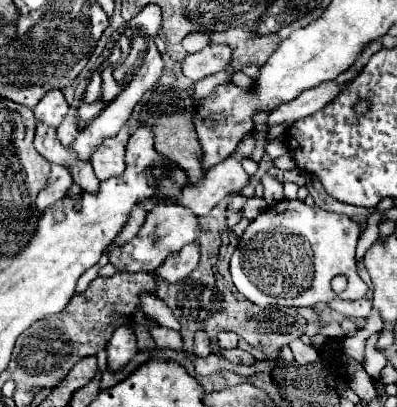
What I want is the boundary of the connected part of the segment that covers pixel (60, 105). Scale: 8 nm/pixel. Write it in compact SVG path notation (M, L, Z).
M59 89L55 91L49 91L35 107L33 107L33 113L37 117L37 121L49 125L49 127L57 127L63 119L65 119L65 113L67 113L69 105L63 97L63 93Z

